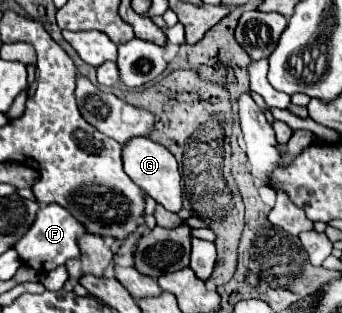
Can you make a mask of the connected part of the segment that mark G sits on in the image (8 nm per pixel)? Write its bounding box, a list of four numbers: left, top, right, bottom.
[123,138,183,212]

